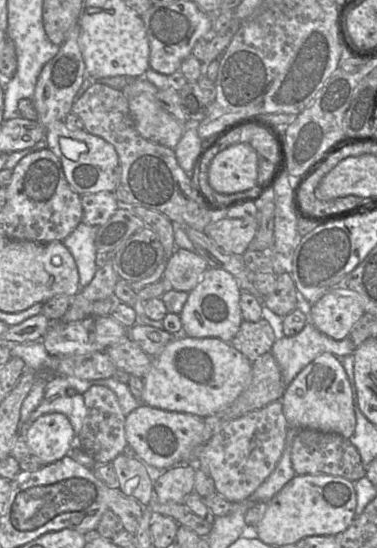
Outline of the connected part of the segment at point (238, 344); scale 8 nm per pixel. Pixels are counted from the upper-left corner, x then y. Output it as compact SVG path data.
M242 321L239 331L230 342L251 363L270 352L276 341L276 335L268 321Z

